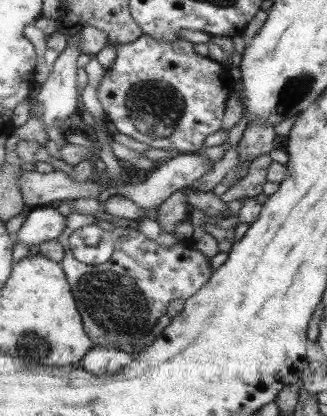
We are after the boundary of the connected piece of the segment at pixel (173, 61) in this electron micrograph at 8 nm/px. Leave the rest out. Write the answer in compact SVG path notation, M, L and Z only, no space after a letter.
M143 35L139 37L138 40L133 41L133 43L109 43L107 45L112 45L115 47L115 59L113 64L108 67L101 82L99 83L99 88L97 89L97 97L99 102L103 106L103 110L106 113L107 121L113 124L117 131L123 135L127 135L137 140L138 142L144 143L153 149L165 149L171 153L171 157L175 157L177 154L189 154L191 152L198 152L203 144L205 139L217 131L222 129L222 123L224 118L224 113L226 110L226 103L231 95L231 92L234 91L236 81L225 71L223 65L207 59L207 56L201 57L193 51L193 42L185 41L179 38L173 42L166 42L165 40L155 40L151 36Z

